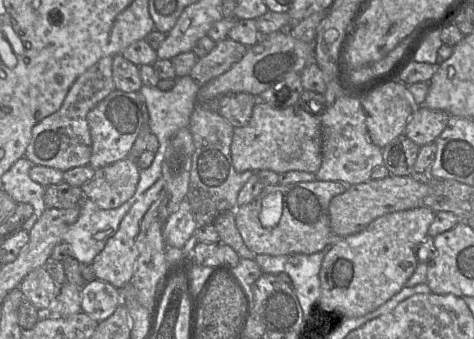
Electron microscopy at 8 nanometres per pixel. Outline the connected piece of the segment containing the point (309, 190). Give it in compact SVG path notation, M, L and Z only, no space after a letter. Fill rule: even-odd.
M309 181L309 182L298 182L298 183L291 183L291 184L277 184L277 185L269 185L265 186L259 196L254 199L249 204L239 206L234 210L235 222L236 227L245 243L245 245L255 254L265 254L265 255L288 255L288 254L314 254L321 250L323 250L326 246L331 246L337 239L344 238L344 237L337 237L331 227L329 221L329 204L331 199L339 194L342 194L346 191L346 189L351 186L346 183L338 182L338 181Z

